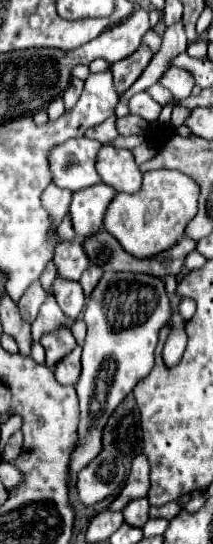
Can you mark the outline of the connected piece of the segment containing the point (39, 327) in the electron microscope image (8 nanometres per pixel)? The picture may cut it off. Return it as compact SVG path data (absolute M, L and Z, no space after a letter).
M49 289L49 291L47 291L47 297L45 297L45 301L43 301L43 305L41 305L39 317L37 317L35 323L31 325L33 341L39 341L41 335L43 335L47 329L53 331L57 325L67 325L67 327L69 327L71 323L73 323L73 321L71 321L69 317L65 317L63 311L57 307L57 301L55 301L51 289Z

